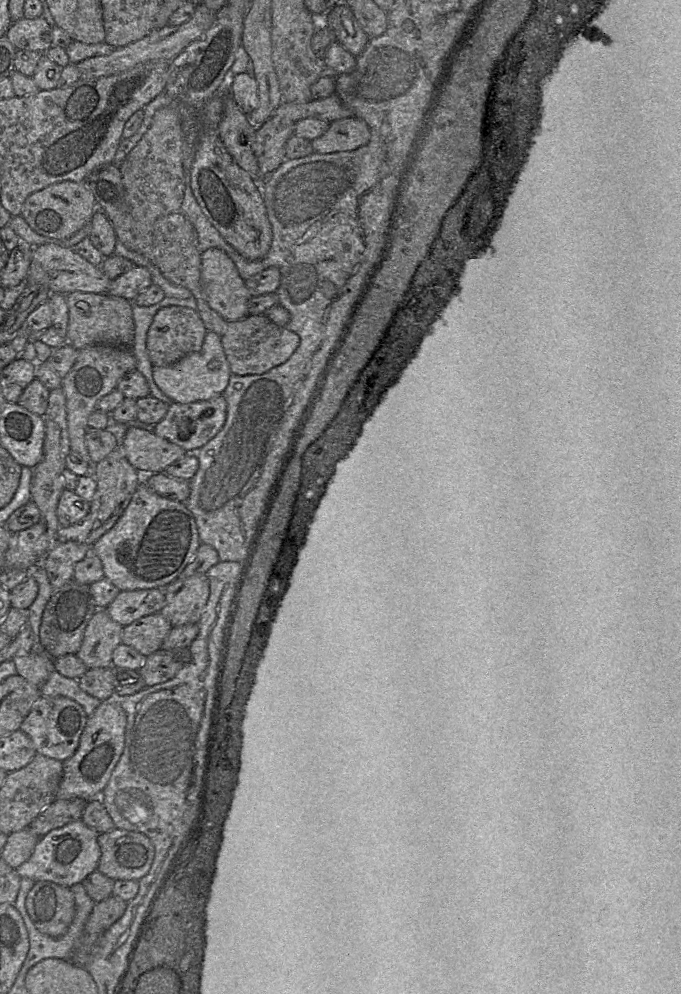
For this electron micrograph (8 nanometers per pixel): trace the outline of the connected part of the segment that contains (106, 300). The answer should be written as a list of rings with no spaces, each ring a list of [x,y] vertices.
[[[76,291],[66,295],[69,309],[66,340],[77,350],[91,345],[131,348],[134,344],[134,321],[131,301],[104,293]]]

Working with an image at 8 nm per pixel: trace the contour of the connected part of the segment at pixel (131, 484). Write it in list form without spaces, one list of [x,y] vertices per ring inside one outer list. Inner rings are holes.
[[[121,446],[114,449],[99,463],[94,464],[90,474],[96,481],[96,490],[90,501],[89,512],[80,522],[59,527],[57,541],[74,541],[92,546],[115,524],[144,477],[130,464]]]

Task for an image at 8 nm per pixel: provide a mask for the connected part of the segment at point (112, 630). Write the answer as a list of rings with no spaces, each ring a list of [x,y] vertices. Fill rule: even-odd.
[[[97,609],[89,620],[77,657],[90,668],[110,668],[112,653],[121,643],[123,626],[111,619],[105,609]]]

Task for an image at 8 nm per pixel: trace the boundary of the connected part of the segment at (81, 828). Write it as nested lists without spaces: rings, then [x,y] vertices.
[[[81,819],[53,829],[39,839],[29,859],[17,867],[16,872],[21,878],[50,881],[65,887],[81,883],[97,869],[101,855],[98,835]]]

